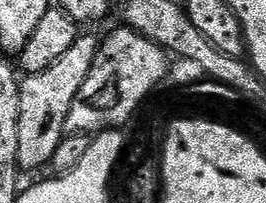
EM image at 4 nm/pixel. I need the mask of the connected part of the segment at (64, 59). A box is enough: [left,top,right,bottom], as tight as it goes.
[16,35,99,169]

